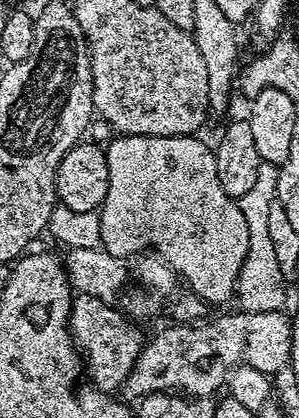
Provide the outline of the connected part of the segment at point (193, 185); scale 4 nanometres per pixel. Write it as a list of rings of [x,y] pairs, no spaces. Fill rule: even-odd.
[[[171,135],[156,137],[156,155],[168,155],[168,163],[188,163],[188,167],[168,167],[168,199],[164,199],[164,179],[156,179],[156,219],[124,219],[120,235],[100,235],[103,250],[113,260],[121,261],[127,255],[139,256],[149,243],[151,250],[163,259],[177,276],[189,283],[191,294],[203,299],[205,304],[224,303],[236,291],[236,278],[246,257],[248,230],[246,217],[239,202],[232,199],[218,182],[216,153],[196,135]],[[136,227],[156,227],[156,231],[136,231]]]

